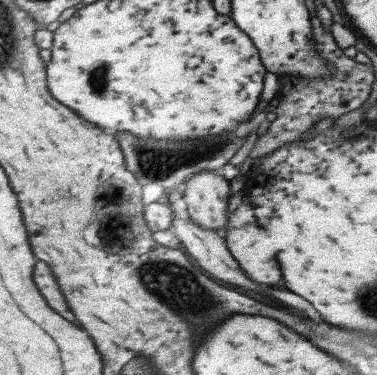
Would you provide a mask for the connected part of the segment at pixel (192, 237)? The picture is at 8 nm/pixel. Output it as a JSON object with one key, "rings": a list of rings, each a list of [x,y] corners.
{"rings":[[[192,218],[188,220],[173,220],[172,230],[176,232],[179,239],[183,244],[184,250],[189,254],[193,261],[197,262],[198,265],[211,272],[215,278],[219,280],[225,280],[229,284],[237,284],[241,288],[247,288],[247,290],[253,290],[253,292],[259,292],[259,294],[269,294],[269,290],[263,290],[261,284],[253,282],[247,272],[239,266],[239,262],[233,258],[226,238],[219,234],[217,231],[202,228],[201,226],[193,223]]]}

